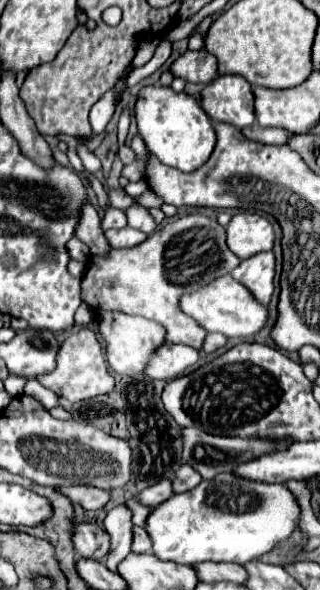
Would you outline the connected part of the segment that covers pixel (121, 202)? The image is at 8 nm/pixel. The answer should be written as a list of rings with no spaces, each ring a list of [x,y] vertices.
[[[111,189],[109,201],[111,201],[113,207],[123,209],[123,211],[129,207],[129,197],[127,197],[127,193],[123,193],[123,189]]]

